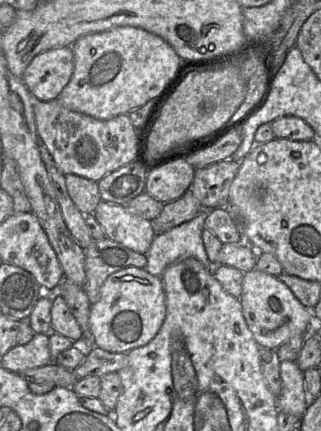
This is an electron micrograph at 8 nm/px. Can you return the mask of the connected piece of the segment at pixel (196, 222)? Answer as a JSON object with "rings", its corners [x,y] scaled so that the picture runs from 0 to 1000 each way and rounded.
{"rings":[[[629,487],[611,503],[586,515],[573,515],[511,541],[483,545],[464,580],[449,589],[458,599],[452,626],[470,638],[502,643],[514,624],[545,608],[583,599],[607,599],[645,624],[664,626],[667,615],[651,603],[629,555],[629,536],[639,529],[639,508],[651,487]]]}

